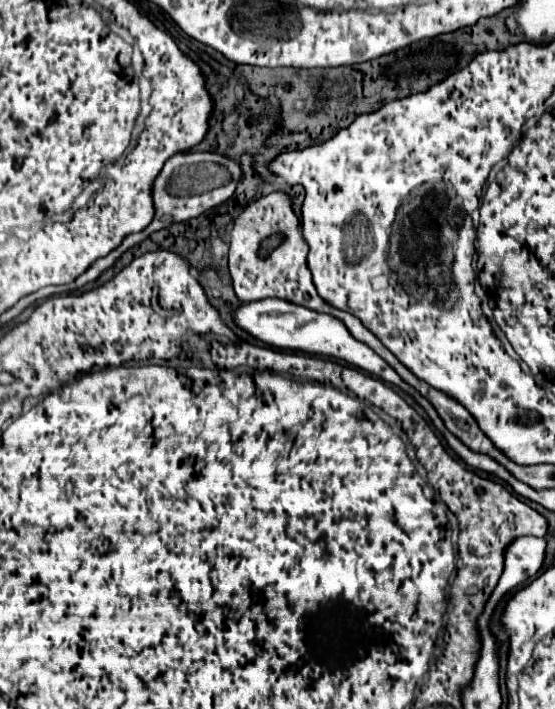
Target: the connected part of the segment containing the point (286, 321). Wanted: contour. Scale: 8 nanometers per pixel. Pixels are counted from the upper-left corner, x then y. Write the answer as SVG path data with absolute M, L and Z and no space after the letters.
M265 298L265 300L255 300L249 304L243 304L239 310L235 310L235 322L243 330L247 330L251 336L263 340L265 344L281 350L299 350L307 354L319 354L319 356L331 356L337 360L345 360L351 366L357 366L377 378L383 378L385 382L391 382L399 386L401 390L421 396L415 388L405 384L405 380L399 378L393 368L381 360L367 344L361 344L359 340L353 340L351 332L337 320L335 316L325 316L323 312L313 312L311 308L301 308L299 304L289 304L287 300L277 300L277 298Z

